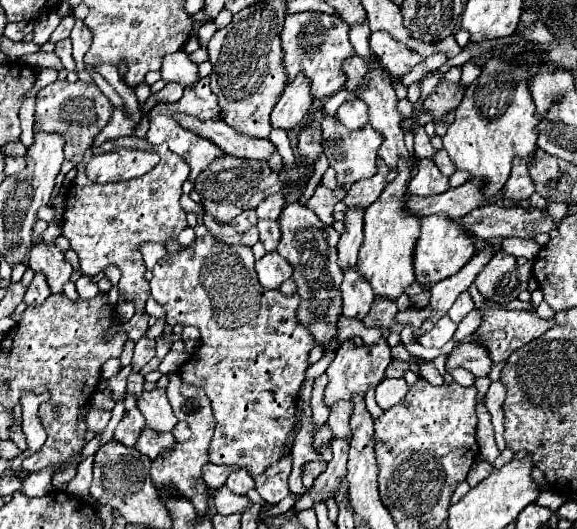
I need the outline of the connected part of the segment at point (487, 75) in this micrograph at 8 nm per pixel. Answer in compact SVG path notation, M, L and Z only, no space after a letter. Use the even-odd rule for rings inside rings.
M494 56L482 66L482 74L466 88L460 106L454 110L454 122L442 136L444 150L456 170L482 180L482 194L496 196L506 184L514 158L528 158L536 150L536 106L526 90L528 74L514 72L510 62Z

